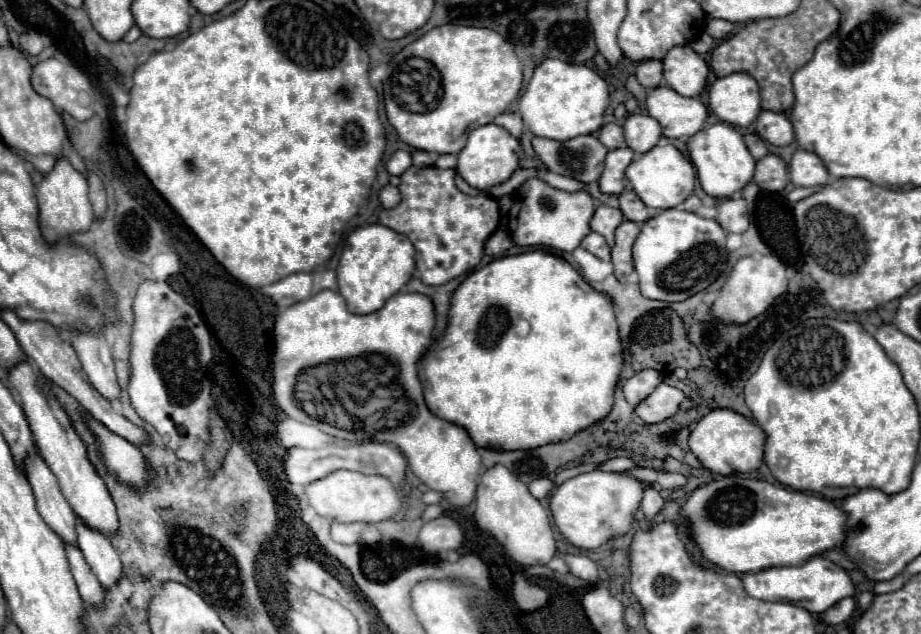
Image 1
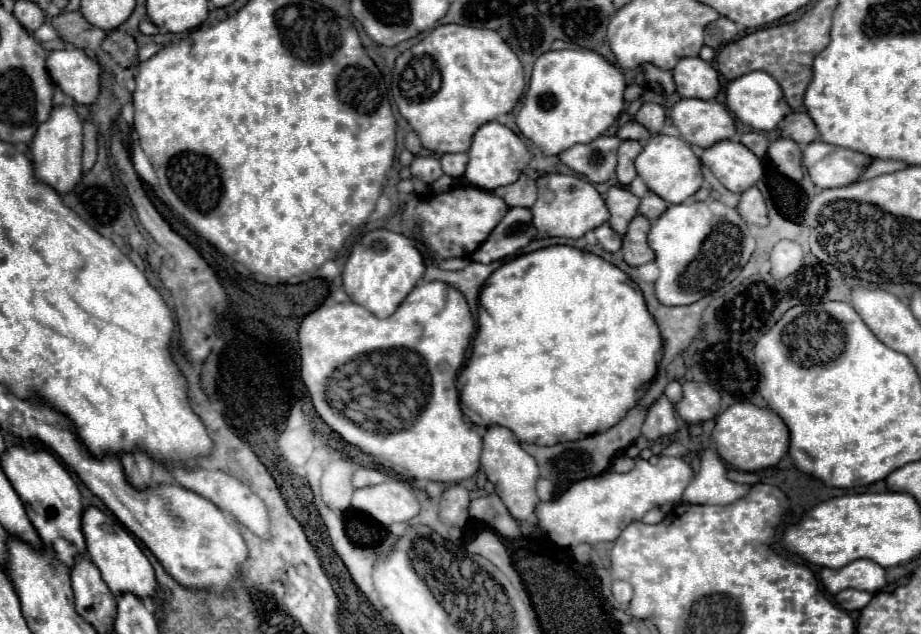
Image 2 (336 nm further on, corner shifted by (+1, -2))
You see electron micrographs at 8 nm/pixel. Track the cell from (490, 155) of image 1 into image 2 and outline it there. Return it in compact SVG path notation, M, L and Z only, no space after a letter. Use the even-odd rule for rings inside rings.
M491 121L491 123L485 123L483 127L477 129L471 149L469 149L469 163L467 163L463 177L471 185L493 191L497 187L515 183L515 179L519 179L521 171L529 163L529 159L531 159L531 155L527 151L527 145L509 127L505 127L497 121Z

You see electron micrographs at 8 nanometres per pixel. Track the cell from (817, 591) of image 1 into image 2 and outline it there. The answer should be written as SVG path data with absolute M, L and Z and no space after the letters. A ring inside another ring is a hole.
M869 559L853 561L841 569L821 569L819 577L831 595L837 595L843 589L879 591L887 585L885 569Z

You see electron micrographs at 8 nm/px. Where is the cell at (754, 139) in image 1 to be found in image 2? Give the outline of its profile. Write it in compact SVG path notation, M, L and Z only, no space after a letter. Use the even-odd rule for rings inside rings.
M757 131L743 133L743 135L741 135L741 143L743 143L747 149L751 149L759 159L763 159L763 157L765 157L767 147L769 147L767 137L765 137L763 133L757 133Z

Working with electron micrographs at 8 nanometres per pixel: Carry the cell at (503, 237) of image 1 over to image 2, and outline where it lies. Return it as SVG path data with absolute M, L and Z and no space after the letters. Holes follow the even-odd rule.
M509 209L499 227L495 227L489 239L471 255L471 261L493 263L497 259L505 259L509 255L515 255L529 241L533 241L533 237L535 227L531 223L531 211Z

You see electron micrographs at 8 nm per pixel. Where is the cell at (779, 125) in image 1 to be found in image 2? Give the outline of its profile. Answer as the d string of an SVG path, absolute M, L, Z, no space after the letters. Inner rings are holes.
M791 111L789 115L785 115L785 119L781 121L781 131L783 131L783 137L793 139L799 145L807 145L819 137L811 117L807 113L797 113L797 111Z

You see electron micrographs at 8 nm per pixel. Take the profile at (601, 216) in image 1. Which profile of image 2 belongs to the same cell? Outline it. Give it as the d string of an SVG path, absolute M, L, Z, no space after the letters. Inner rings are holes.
M611 187L605 193L605 203L607 203L607 209L611 213L611 217L609 217L611 229L615 233L623 235L627 231L629 221L637 215L639 199L631 191L627 191L623 187Z

